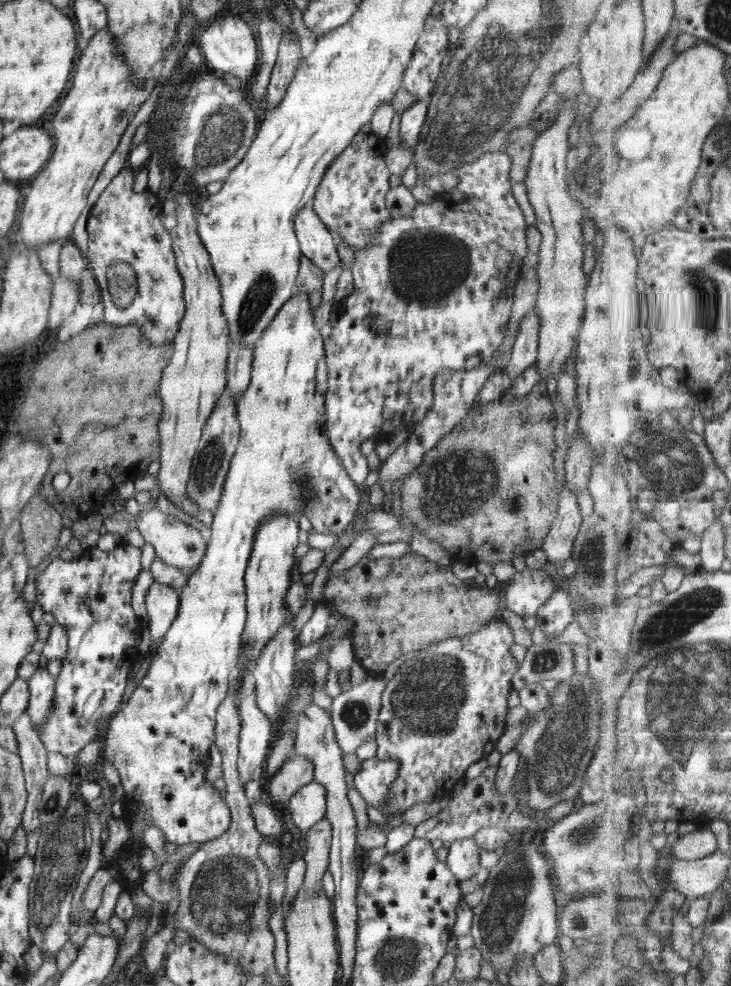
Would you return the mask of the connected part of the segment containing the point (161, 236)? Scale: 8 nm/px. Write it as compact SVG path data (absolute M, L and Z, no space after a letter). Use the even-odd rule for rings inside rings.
M126 163L116 175L98 200L91 208L87 220L88 232L88 252L84 255L88 268L95 274L95 281L101 292L101 303L104 304L105 323L111 325L127 326L133 325L143 329L145 336L154 344L170 344L179 333L181 320L185 314L185 303L183 300L183 280L178 267L176 266L176 255L172 247L172 235L170 229L162 225L160 216L162 211L162 200L158 194L152 193L148 188L141 194L134 192L134 182L140 169L132 169L129 163ZM116 262L126 262L136 271L136 283L138 283L138 292L134 298L133 304L129 308L117 308L111 300L109 294L110 284L108 281L108 266Z

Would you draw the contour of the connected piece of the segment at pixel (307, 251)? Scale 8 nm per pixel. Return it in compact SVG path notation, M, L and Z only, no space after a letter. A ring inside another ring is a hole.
M312 202L306 203L296 214L294 230L301 254L315 263L321 274L328 273L340 262L336 237L326 229L322 219L316 215Z

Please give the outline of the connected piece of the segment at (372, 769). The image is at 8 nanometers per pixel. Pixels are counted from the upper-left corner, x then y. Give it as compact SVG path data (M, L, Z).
M377 756L360 761L360 767L354 774L354 788L363 800L375 809L394 816L387 810L385 800L387 791L396 779L399 764L395 760L382 760Z

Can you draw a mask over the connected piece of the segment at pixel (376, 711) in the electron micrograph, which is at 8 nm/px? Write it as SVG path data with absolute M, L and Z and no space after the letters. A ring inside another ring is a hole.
M329 668L326 677L327 682L324 688L332 697L332 704L328 709L334 724L334 732L336 732L336 742L343 753L352 754L362 743L375 737L382 704L382 691L386 683L383 678L376 679L376 676L368 674L364 682L342 693L339 671Z

